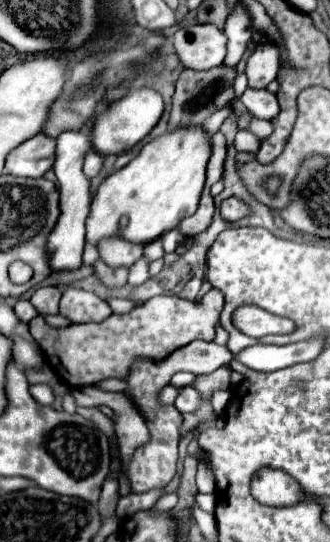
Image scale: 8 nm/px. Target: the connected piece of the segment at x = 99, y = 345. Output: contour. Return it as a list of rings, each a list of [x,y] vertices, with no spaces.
[[[215,288],[209,290],[201,301],[190,301],[175,295],[159,295],[137,304],[127,314],[111,314],[103,322],[71,324],[67,328],[51,328],[43,316],[29,322],[31,336],[43,348],[49,366],[59,378],[71,386],[93,386],[103,378],[125,378],[135,358],[161,360],[177,348],[193,342],[215,338],[215,326],[224,307],[224,296]]]

